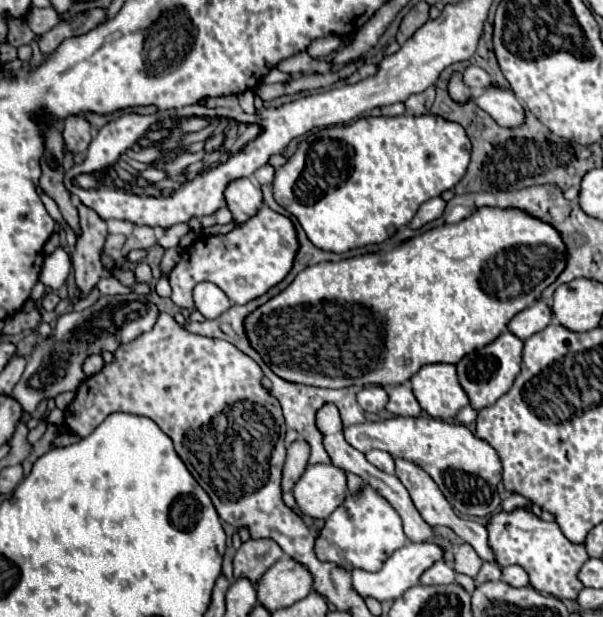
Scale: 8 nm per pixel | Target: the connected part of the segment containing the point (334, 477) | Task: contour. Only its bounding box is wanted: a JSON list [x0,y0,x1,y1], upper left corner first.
[294,463,348,519]

